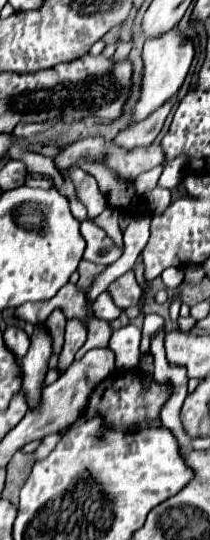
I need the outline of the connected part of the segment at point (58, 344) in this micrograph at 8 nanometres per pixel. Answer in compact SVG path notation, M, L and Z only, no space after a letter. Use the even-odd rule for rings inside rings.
M54 311L48 319L46 319L46 329L52 333L54 337L54 353L58 355L62 351L62 343L64 343L64 325L66 325L66 315L62 311Z

